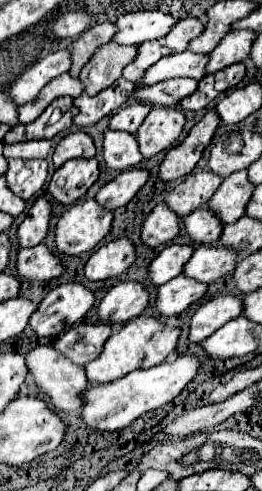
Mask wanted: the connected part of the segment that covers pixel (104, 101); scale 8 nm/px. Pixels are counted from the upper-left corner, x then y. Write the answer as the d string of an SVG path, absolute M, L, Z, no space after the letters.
M117 79L111 87L103 89L103 93L97 93L93 97L87 95L79 95L77 99L73 99L73 123L75 125L93 125L97 121L101 121L103 117L111 115L115 109L121 109L131 93L133 93L135 85L131 81L125 79Z

